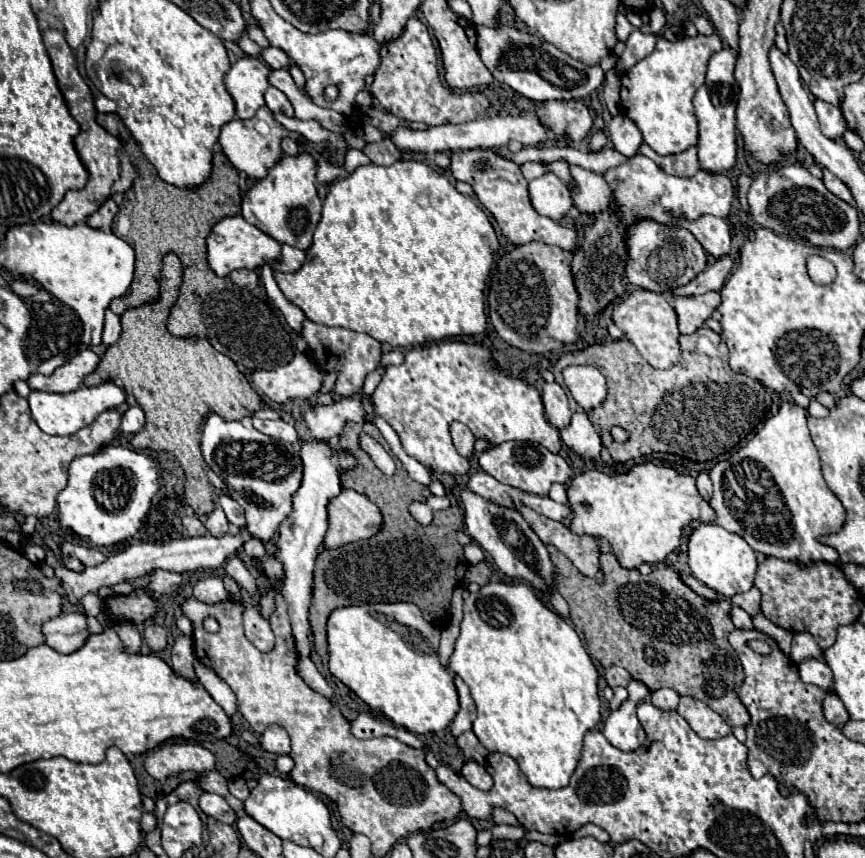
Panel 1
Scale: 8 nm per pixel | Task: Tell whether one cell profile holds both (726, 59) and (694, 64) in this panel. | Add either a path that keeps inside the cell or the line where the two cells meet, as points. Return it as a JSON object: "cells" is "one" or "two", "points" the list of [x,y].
{"cells":"two","points":[[697,144],[699,131],[692,99],[694,98],[694,93],[704,84],[710,57],[714,53],[721,51],[725,46]]}

